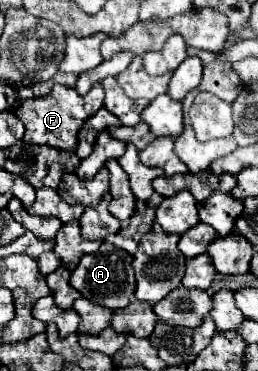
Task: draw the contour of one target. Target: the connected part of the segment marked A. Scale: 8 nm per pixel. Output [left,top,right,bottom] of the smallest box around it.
[70,242,136,310]

